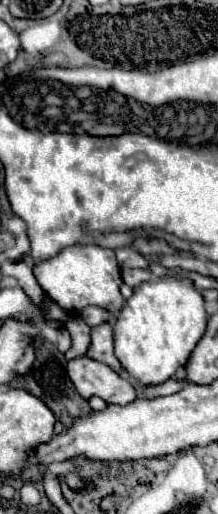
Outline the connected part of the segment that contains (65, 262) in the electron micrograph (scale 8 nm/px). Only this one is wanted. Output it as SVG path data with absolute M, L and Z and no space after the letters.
M76 243L62 249L58 255L40 261L34 267L34 271L42 291L68 313L78 313L88 305L96 305L116 315L126 303L126 299L120 295L122 277L120 277L120 267L112 249Z

